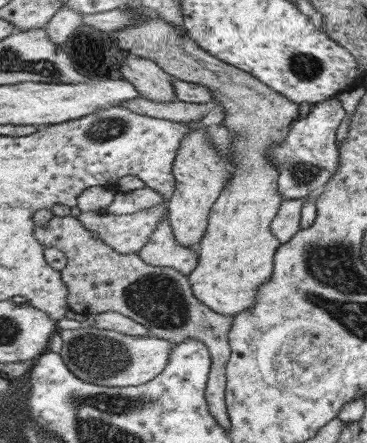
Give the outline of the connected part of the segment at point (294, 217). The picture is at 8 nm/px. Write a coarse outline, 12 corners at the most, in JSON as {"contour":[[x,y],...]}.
{"contour":[[307,196],[284,200],[269,223],[280,245],[299,231]]}

